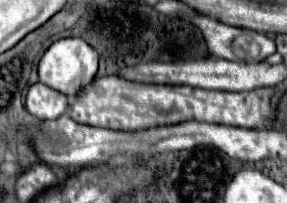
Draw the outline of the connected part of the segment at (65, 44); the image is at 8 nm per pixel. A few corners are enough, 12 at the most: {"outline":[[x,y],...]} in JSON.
{"outline":[[80,37],[54,41],[40,81],[74,95],[98,71],[98,51]]}

